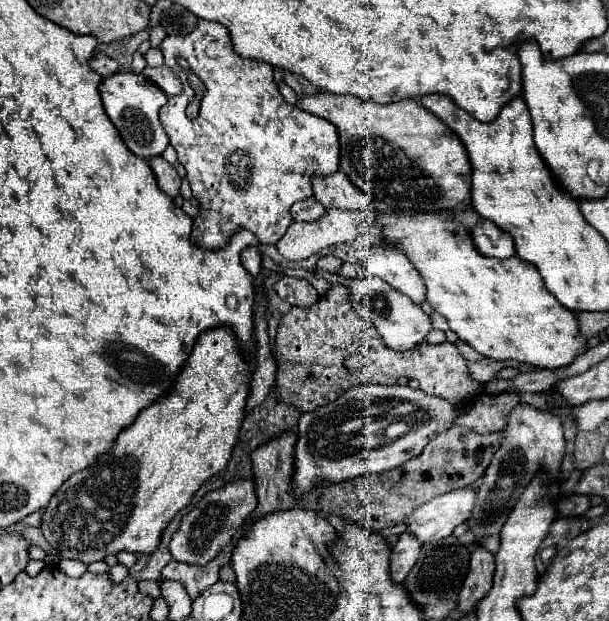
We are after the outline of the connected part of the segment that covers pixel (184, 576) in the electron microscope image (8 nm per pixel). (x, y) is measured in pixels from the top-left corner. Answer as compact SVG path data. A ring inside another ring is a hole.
M235 542L227 544L227 546L219 552L219 556L217 556L215 560L211 560L211 564L205 564L205 566L201 566L201 564L181 564L181 562L171 560L171 562L163 568L161 578L163 578L163 580L169 578L169 580L179 580L179 582L183 582L187 594L189 594L191 598L195 598L195 596L199 596L199 594L205 590L205 586L211 586L211 584L215 584L215 582L219 580L219 570L221 570L225 564L229 564L231 550L233 550L233 548L235 548Z

